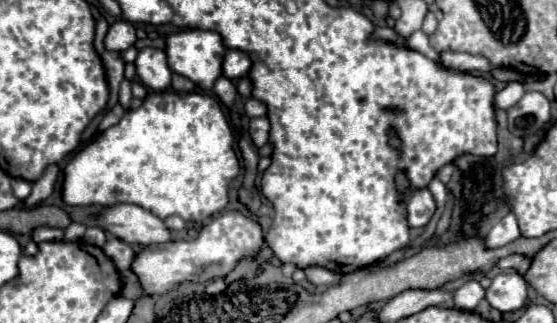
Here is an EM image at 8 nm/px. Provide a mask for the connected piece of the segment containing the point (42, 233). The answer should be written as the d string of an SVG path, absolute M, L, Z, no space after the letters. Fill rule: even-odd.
M39 226L33 230L33 240L43 242L43 240L61 240L65 236L63 228L51 228L51 226Z

